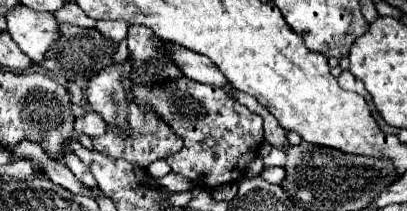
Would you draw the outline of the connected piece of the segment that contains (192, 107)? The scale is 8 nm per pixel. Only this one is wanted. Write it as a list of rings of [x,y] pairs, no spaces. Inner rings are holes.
[[[178,77],[160,85],[132,83],[130,91],[138,107],[156,111],[156,115],[160,115],[164,123],[170,123],[170,127],[176,129],[176,135],[184,139],[186,151],[166,157],[166,163],[174,173],[184,175],[202,189],[216,189],[246,175],[248,163],[258,155],[264,141],[260,115],[248,111],[248,107],[240,105],[220,87],[208,87],[188,77]]]

